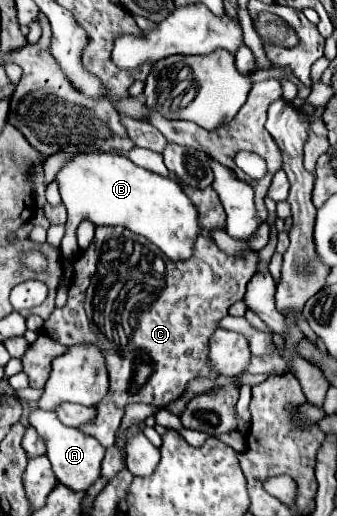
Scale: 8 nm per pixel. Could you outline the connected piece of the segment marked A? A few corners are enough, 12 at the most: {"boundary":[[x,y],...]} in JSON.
{"boundary":[[31,410],[61,484],[87,490],[105,448],[55,412]]}

